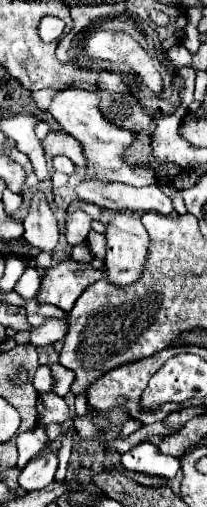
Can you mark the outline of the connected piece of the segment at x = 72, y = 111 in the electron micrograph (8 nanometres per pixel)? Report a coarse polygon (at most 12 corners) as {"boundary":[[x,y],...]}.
{"boundary":[[57,91],[47,113],[77,141],[87,179],[155,183],[151,167],[127,167],[131,131],[113,127],[99,97]]}

